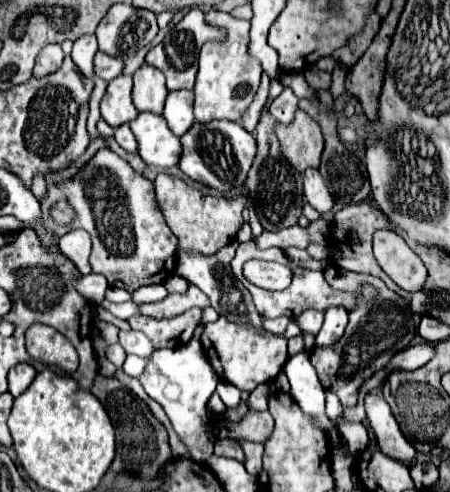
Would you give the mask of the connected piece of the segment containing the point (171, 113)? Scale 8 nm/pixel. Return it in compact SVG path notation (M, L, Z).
M170 91L168 93L166 107L164 107L164 119L168 121L168 127L176 137L182 137L194 125L192 105L194 105L192 91Z

